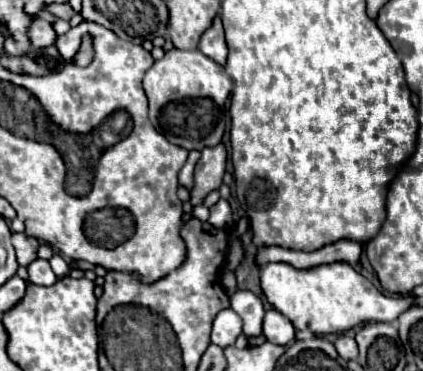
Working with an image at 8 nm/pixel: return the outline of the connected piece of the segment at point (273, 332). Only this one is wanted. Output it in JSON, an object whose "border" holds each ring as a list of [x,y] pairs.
{"border":[[[268,310],[264,316],[264,336],[268,342],[272,344],[288,344],[294,338],[296,330],[292,326],[292,322],[282,316],[278,310]]]}

